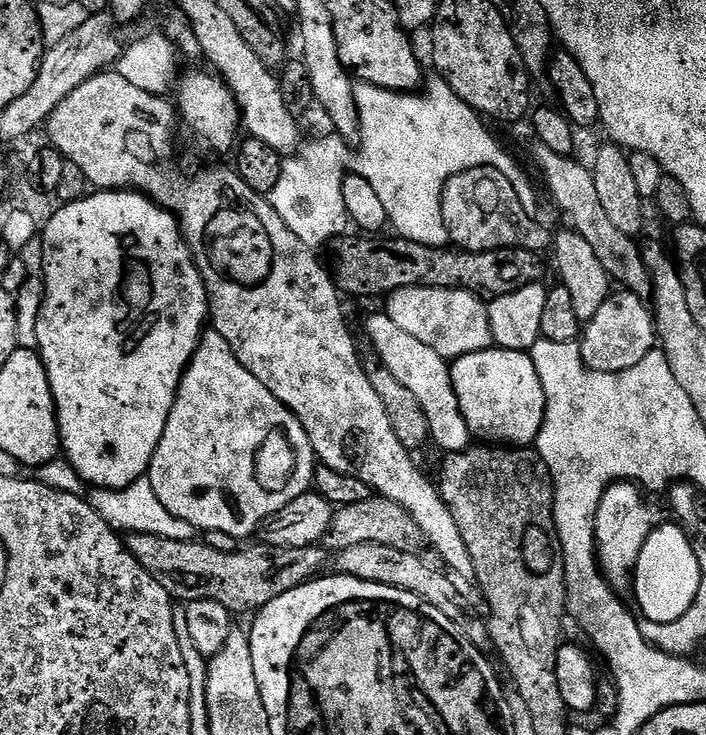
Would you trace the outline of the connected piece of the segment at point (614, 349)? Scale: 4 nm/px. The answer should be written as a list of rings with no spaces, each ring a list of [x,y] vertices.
[[[617,291],[609,295],[602,310],[583,325],[578,343],[585,366],[593,372],[630,370],[630,366],[638,366],[638,362],[657,347],[656,322],[652,319],[651,307],[632,292]]]

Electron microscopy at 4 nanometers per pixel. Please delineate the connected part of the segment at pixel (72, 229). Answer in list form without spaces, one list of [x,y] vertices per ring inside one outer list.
[[[96,190],[82,200],[60,204],[57,209],[57,212],[42,224],[44,301],[37,318],[36,348],[40,360],[44,363],[52,397],[56,403],[60,447],[85,485],[97,488],[125,488],[147,473],[154,450],[158,450],[158,442],[162,442],[162,434],[166,430],[166,422],[174,406],[176,391],[210,320],[208,287],[192,261],[192,251],[184,240],[184,233],[180,231],[179,219],[144,193],[135,190]]]

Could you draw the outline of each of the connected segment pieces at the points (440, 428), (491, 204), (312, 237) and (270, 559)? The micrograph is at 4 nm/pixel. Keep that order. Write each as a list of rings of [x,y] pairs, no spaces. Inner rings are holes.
[[[386,314],[380,316],[372,316],[368,320],[368,340],[372,343],[375,359],[386,366],[386,370],[390,370],[390,374],[394,374],[394,378],[398,378],[398,382],[402,382],[402,386],[406,386],[406,390],[410,390],[410,394],[414,394],[414,398],[418,398],[418,402],[422,405],[422,410],[426,410],[426,418],[430,422],[431,443],[437,444],[441,448],[441,453],[451,454],[466,450],[473,443],[474,434],[466,426],[466,418],[462,418],[462,410],[458,406],[458,396],[454,394],[454,386],[452,385],[452,369],[449,361],[443,356],[439,356],[434,350],[430,350],[430,346],[426,346],[426,342],[418,342],[418,338],[414,338],[414,334],[406,334],[406,330],[402,330],[402,326],[398,326],[398,322],[394,322]]]
[[[475,168],[462,174],[454,174],[450,182],[442,190],[442,218],[446,222],[449,241],[455,247],[465,248],[467,252],[493,252],[499,248],[521,248],[531,252],[543,253],[543,248],[553,243],[554,236],[547,232],[536,216],[526,214],[522,202],[518,202],[518,194],[514,194],[514,186],[510,186],[510,178],[502,174],[498,168]]]
[[[329,134],[321,140],[301,143],[294,154],[284,160],[278,186],[274,186],[270,197],[274,210],[298,234],[298,238],[309,248],[319,249],[319,244],[329,242],[349,231],[350,221],[346,202],[342,198],[342,182],[349,175],[352,152],[349,141]]]
[[[133,532],[126,543],[138,566],[142,566],[142,570],[146,570],[146,574],[150,574],[150,578],[154,578],[154,582],[158,582],[158,586],[162,586],[173,601],[222,602],[222,606],[233,614],[259,612],[274,602],[274,598],[294,592],[309,580],[319,577],[325,571],[324,563],[330,560],[329,553],[320,546],[283,548],[252,542],[256,544],[222,554],[222,550],[214,550],[207,542],[195,544],[194,541],[192,538],[172,540],[155,532]]]

